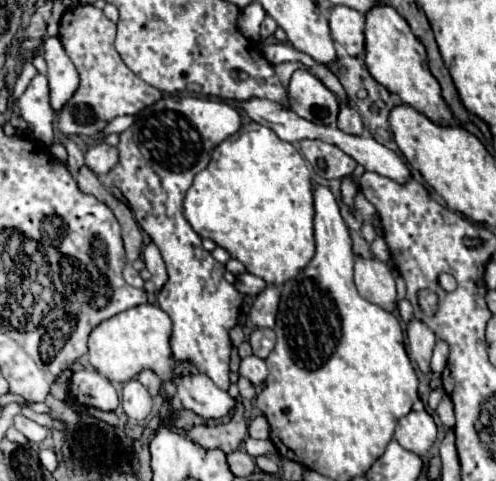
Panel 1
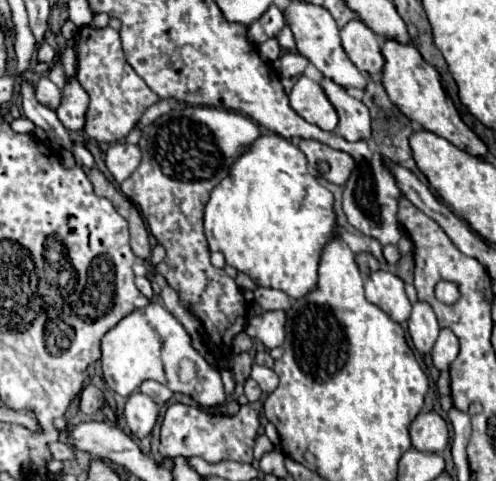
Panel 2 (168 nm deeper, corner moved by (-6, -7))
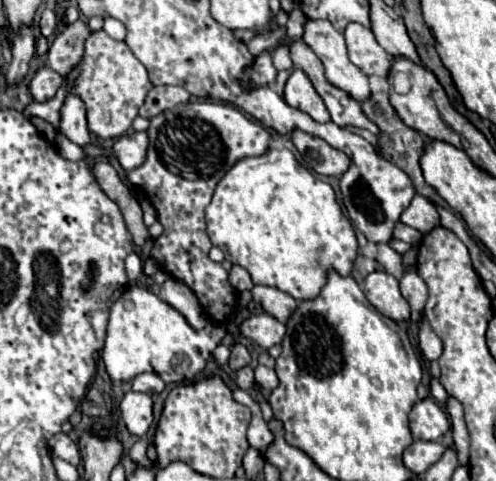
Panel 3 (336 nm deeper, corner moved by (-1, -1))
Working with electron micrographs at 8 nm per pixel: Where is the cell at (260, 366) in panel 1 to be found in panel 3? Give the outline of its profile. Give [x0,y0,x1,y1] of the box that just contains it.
[255,365,279,391]

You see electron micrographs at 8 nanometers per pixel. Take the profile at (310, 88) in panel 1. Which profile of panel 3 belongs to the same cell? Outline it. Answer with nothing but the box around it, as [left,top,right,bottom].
[285,69,331,123]

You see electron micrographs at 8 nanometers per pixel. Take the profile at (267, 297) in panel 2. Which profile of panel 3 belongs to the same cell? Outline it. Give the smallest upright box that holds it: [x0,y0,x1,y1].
[251,285,297,323]

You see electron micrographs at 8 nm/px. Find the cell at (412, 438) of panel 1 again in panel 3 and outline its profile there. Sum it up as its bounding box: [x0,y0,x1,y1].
[409,397,451,441]

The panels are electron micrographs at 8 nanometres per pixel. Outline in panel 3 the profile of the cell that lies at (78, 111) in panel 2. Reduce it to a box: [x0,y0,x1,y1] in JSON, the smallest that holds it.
[59,93,91,147]

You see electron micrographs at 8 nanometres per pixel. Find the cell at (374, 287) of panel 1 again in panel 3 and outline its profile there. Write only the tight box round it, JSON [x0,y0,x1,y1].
[363,271,409,321]

